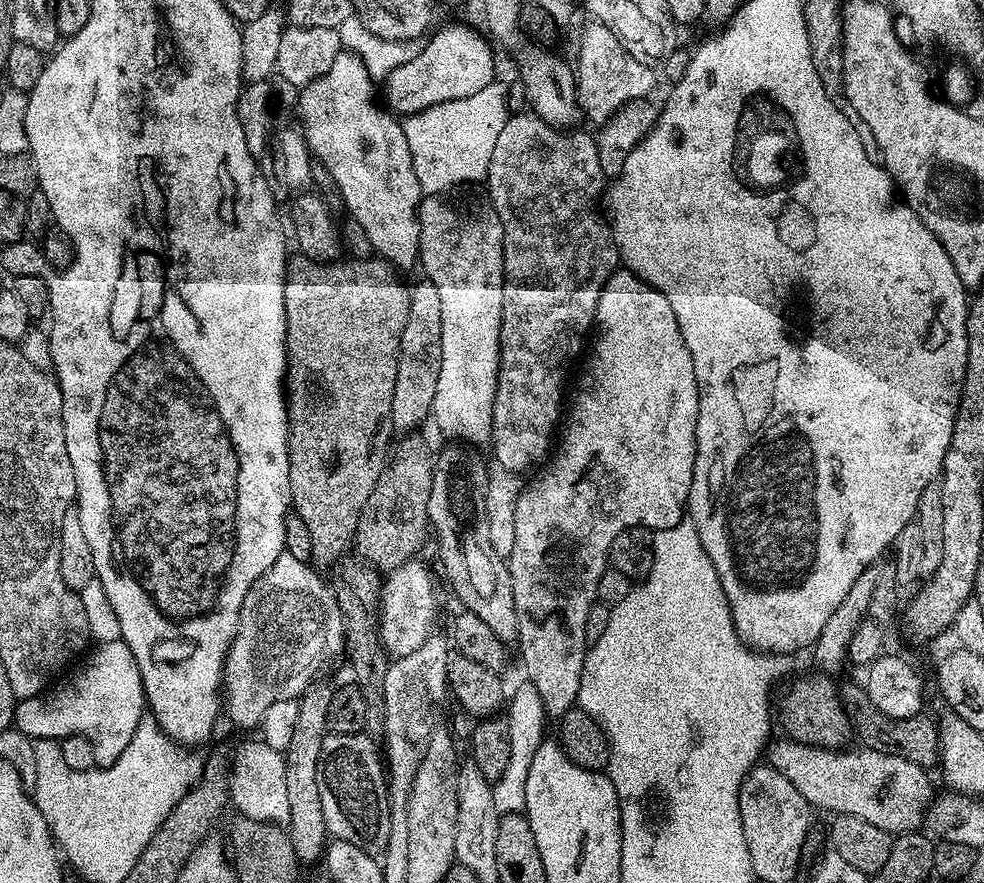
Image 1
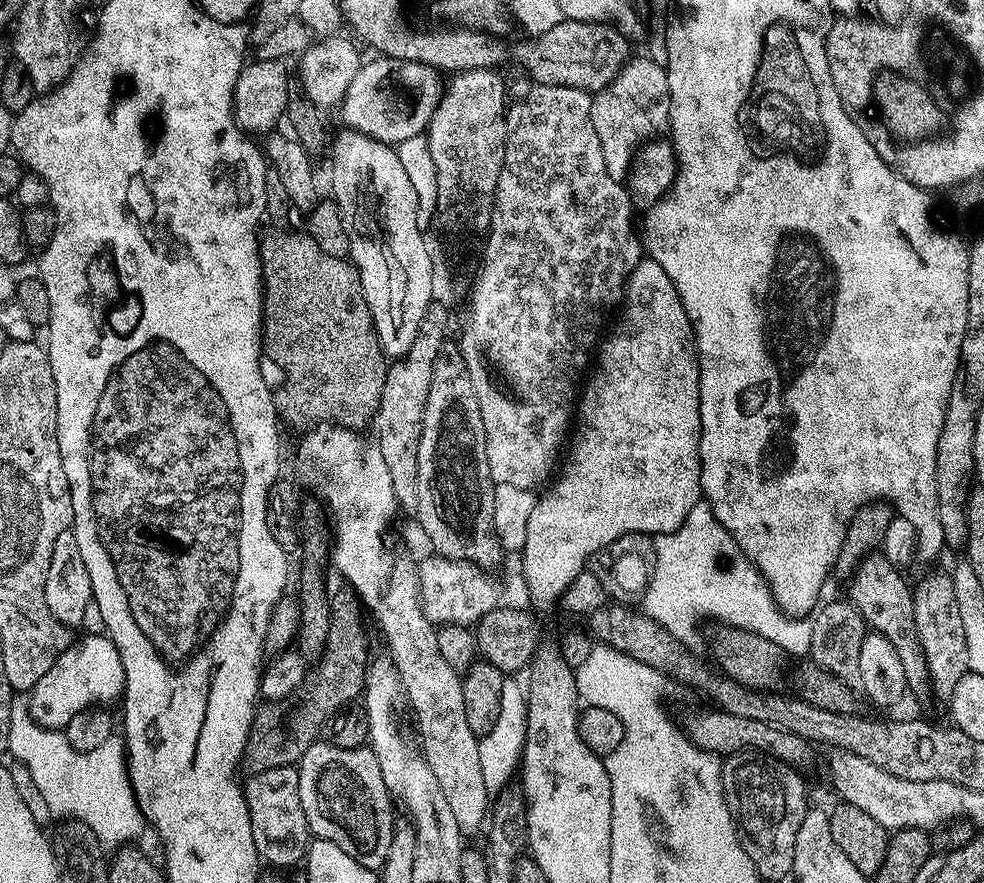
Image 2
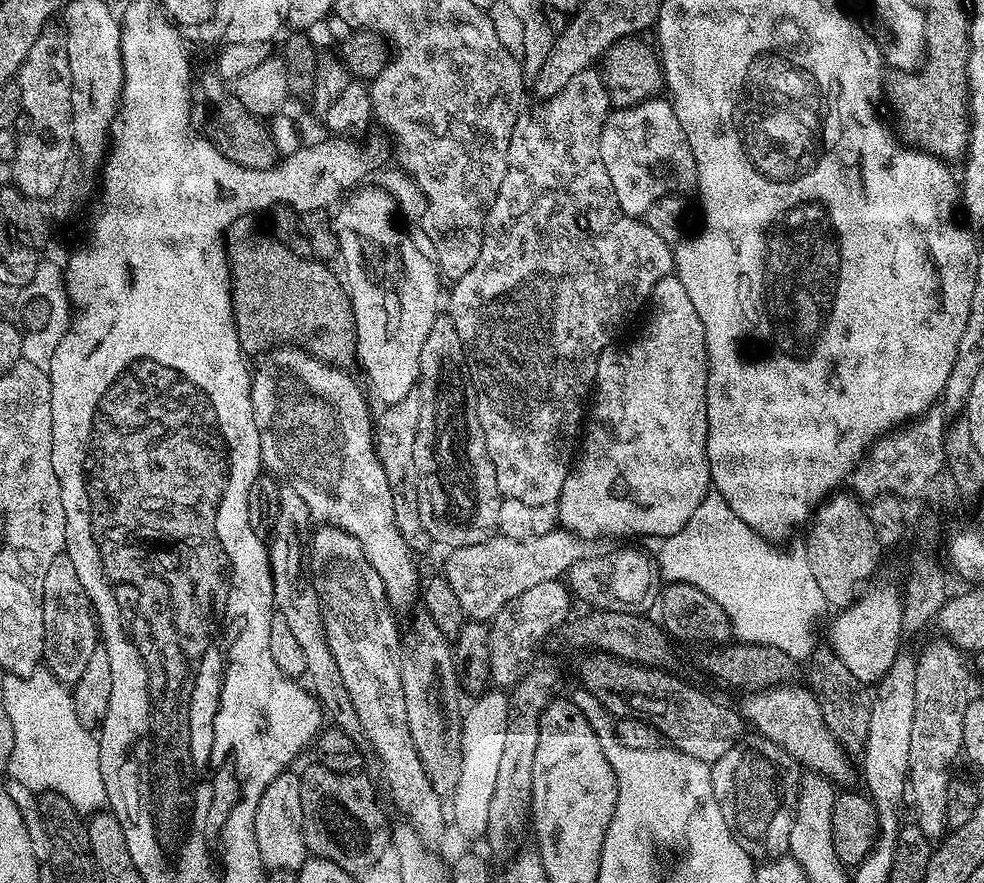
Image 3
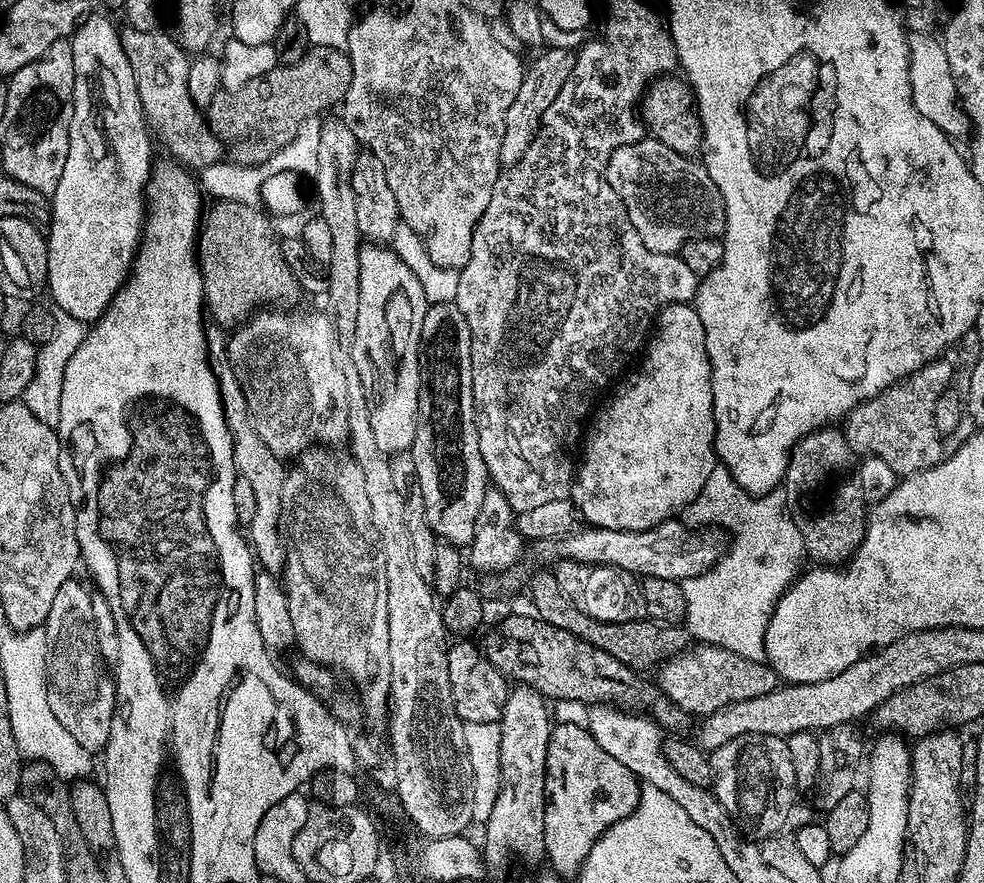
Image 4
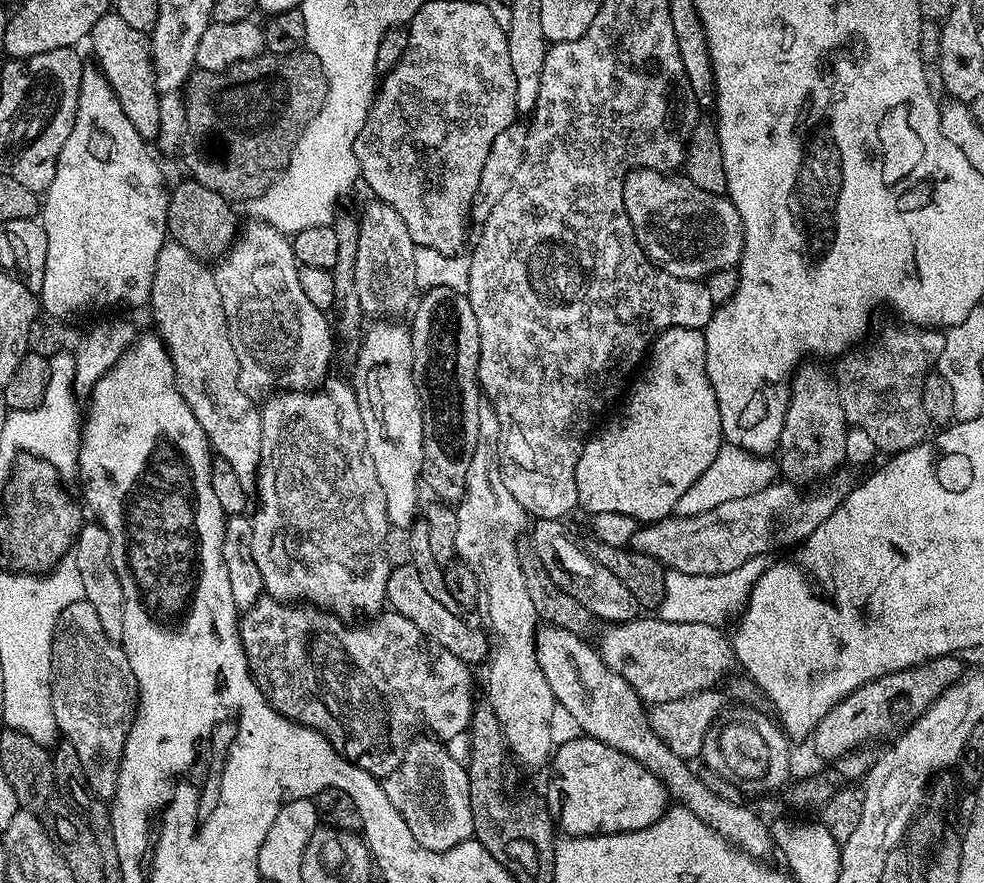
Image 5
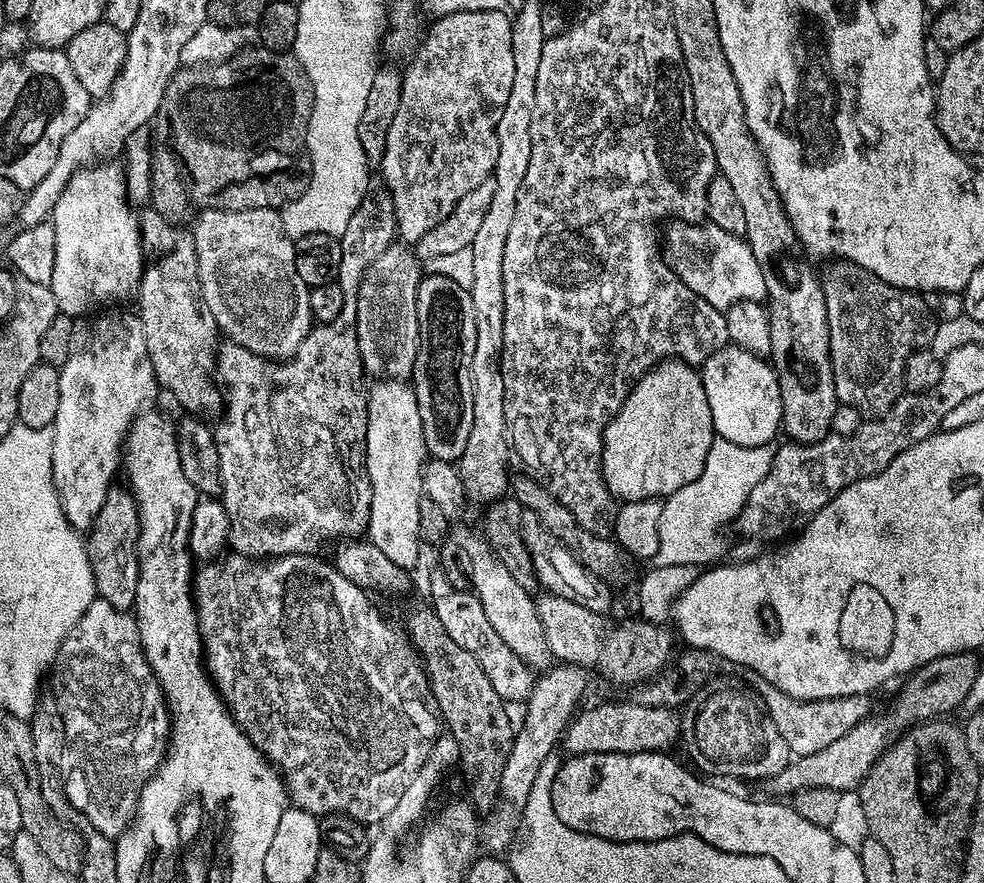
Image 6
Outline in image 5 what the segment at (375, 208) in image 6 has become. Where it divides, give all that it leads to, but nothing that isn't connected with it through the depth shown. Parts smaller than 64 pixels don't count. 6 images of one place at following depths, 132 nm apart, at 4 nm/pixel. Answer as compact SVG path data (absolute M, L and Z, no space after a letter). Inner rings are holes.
M329 379L323 386L306 392L278 392L267 397L268 400L260 408L262 424L262 450L260 465L256 471L255 495L260 496L256 504L256 513L252 516L252 532L247 533L248 550L251 563L258 574L262 574L264 592L276 600L285 602L303 602L317 608L331 610L337 614L348 614L351 608L361 608L368 614L376 614L385 607L388 594L388 552L384 543L388 540L390 525L386 514L386 494L378 483L378 474L374 474L374 458L370 458L370 450L366 446L366 425L362 423L362 414L358 406L356 389L347 379Z

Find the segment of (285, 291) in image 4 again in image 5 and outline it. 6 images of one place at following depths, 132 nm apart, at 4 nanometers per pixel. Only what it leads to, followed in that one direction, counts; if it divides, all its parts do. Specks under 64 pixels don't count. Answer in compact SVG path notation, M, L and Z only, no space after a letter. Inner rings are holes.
M193 178L181 179L171 185L168 194L168 235L200 260L208 262L219 258L238 235L238 223L232 208L233 205L222 194Z

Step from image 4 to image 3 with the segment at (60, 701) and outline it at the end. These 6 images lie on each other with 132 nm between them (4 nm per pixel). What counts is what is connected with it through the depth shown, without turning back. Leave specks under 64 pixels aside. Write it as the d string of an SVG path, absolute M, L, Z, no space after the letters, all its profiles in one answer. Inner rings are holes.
M67 554L54 558L50 571L46 574L46 582L42 590L42 610L44 611L44 659L47 671L51 672L61 684L74 686L78 678L82 678L82 670L86 670L86 662L90 662L90 654L98 647L98 625L94 609L86 590L82 590L82 582L78 578L78 570L74 570L74 562L70 562Z

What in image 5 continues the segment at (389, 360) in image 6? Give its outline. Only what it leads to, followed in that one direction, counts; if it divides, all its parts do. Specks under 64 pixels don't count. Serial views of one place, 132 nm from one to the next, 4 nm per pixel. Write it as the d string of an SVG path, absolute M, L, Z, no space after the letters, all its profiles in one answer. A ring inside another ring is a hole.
M375 198L369 201L364 213L358 216L358 252L357 262L354 263L354 285L365 317L388 318L396 314L392 312L407 313L413 307L414 297L418 292L414 274L414 254L417 246L410 238L410 230L406 230L406 222L402 222L402 217L398 210L394 210L394 206Z

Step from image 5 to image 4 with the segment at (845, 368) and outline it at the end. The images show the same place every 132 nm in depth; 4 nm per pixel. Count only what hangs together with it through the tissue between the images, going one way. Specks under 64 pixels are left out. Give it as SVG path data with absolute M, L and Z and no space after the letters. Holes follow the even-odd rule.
M948 358L930 361L905 380L890 385L885 392L879 392L849 412L842 424L846 442L857 457L874 456L904 478L934 467L942 459L942 434L936 429L934 406L939 395L953 384L952 364Z

